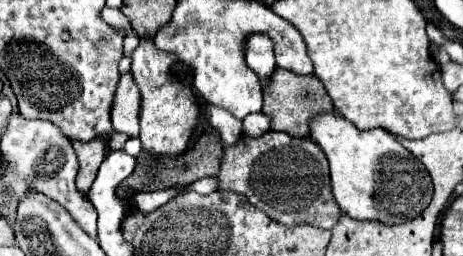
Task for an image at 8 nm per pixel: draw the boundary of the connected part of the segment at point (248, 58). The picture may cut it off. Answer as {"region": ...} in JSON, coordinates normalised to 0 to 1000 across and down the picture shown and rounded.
{"region":[[[542,133],[538,156],[529,156],[529,242],[564,320],[577,320],[594,273],[590,164],[581,164],[572,133]]]}

